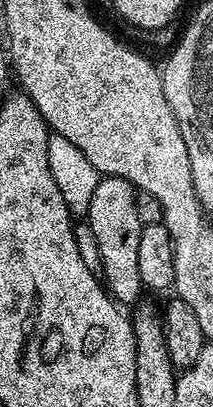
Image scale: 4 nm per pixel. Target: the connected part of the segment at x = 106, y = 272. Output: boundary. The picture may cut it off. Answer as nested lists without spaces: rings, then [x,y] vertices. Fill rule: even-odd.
[[[116,175],[99,178],[88,212],[88,222],[92,233],[96,233],[96,245],[100,249],[101,278],[106,290],[122,305],[133,304],[144,289],[140,277],[140,233],[144,225],[134,204],[135,194],[134,184],[126,179]]]

